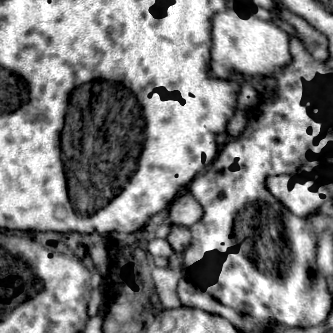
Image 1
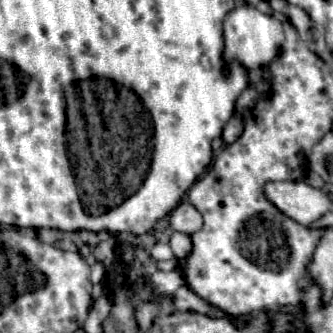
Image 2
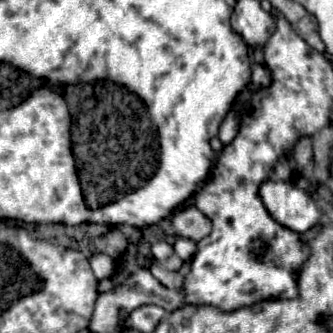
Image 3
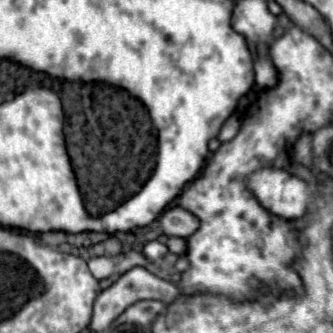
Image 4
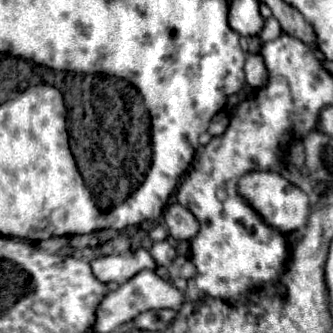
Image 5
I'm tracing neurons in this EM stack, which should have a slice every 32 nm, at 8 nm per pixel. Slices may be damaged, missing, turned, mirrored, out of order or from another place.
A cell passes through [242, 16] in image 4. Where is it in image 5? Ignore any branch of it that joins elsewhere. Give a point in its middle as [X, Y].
[243, 16]

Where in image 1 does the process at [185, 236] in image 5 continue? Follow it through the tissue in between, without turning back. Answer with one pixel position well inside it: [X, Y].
[185, 212]

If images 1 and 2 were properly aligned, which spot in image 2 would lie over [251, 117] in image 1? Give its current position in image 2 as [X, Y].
[250, 118]

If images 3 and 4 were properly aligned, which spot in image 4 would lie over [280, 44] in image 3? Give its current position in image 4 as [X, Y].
[289, 45]

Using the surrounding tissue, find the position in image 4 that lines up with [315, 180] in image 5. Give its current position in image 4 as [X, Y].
[315, 170]

